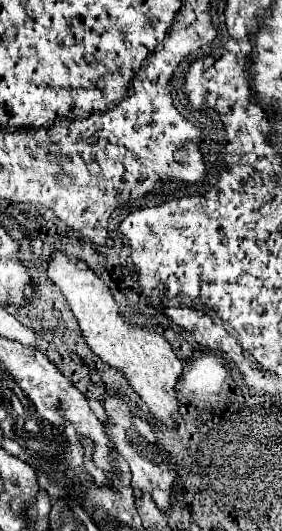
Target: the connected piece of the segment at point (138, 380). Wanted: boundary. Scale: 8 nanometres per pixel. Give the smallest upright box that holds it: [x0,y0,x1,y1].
[46,251,182,427]

